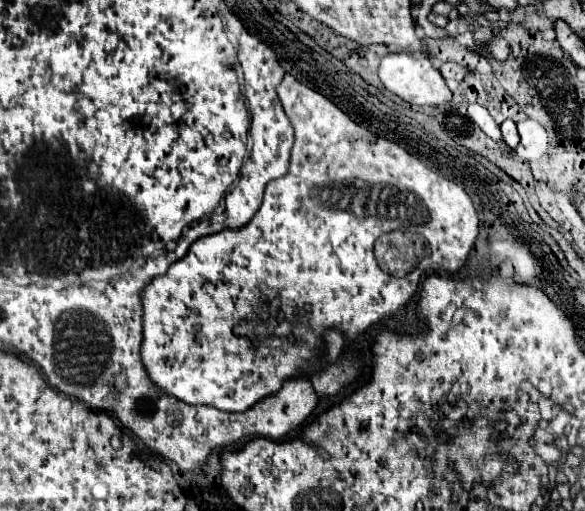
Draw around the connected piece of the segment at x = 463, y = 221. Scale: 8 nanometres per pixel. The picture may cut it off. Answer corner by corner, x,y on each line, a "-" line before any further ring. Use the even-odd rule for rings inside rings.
285,75
285,77
283,77
283,81
281,81
281,83
279,83
279,85
277,85
277,95
279,95
279,101
281,101
281,105
283,105
283,111
285,111
285,113
287,113
287,117
289,117
289,121
291,121
291,125
293,125
293,129
295,129
295,143
293,143
293,149
291,149
291,159
289,159
289,171
287,171
287,175
285,175
285,177
281,177
281,179
273,179
273,181
269,181
269,185
267,185
267,187
265,187
265,197
263,197
263,203
261,203
261,207
259,207
259,211
257,211
257,213
255,213
255,217
253,217
253,219
251,219
251,221
249,221
249,223
247,223
247,225
245,225
245,227
241,227
241,229
223,229
223,231
219,231
219,233
215,233
215,235
205,235
205,237
201,237
201,239
197,239
197,241
195,241
195,243
193,243
193,245
191,245
191,249
189,249
189,251
187,251
187,255
185,255
185,257
183,257
183,259
179,259
179,261
175,261
175,263
173,263
173,265
171,265
171,267
169,267
169,271
167,271
167,273
165,273
165,275
159,275
159,277
155,277
155,279
153,279
153,281
151,281
151,283
149,283
149,285
147,285
147,287
145,287
145,289
143,289
143,291
141,291
141,303
143,303
143,341
141,341
141,361
143,361
143,365
145,365
145,371
147,371
147,377
149,377
149,381
151,381
151,383
153,383
153,385
155,385
155,387
159,387
159,389
161,389
161,391
163,391
163,393
165,393
165,395
169,395
169,397
175,397
175,399
179,399
179,401
183,401
183,403
189,403
189,405
211,405
211,407
215,407
215,409
219,409
219,411
227,411
227,413
243,413
243,411
247,411
247,409
251,409
251,407
253,407
253,405
255,405
255,403
257,403
257,401
261,401
261,399
263,399
263,397
269,397
269,395
273,395
273,393
277,393
277,391
279,391
279,389
281,389
281,387
283,387
283,383
285,383
285,379
289,379
289,377
293,377
293,375
295,375
295,373
297,373
297,371
299,371
299,369
303,369
303,367
309,367
309,365
311,365
311,363
315,363
315,361
323,361
323,359
325,359
325,357
323,357
323,355
316,355
316,354
315,354
315,353
316,353
316,350
315,350
315,345
317,345
317,341
319,341
319,335
321,335
321,333
323,333
323,331
327,331
327,329
335,329
335,331
341,331
341,335
343,335
343,337
345,337
345,341
347,341
347,343
357,343
357,341
359,341
359,339
361,339
361,337
363,337
363,335
365,335
365,333
367,333
367,331
371,331
371,329
375,329
375,327
377,327
377,325
381,325
381,323
383,323
383,321
385,321
385,319
387,319
387,317
395,317
395,319
405,319
405,315
407,315
407,303
409,303
409,301
411,301
411,299
413,299
413,295
415,295
415,289
417,289
417,287
419,287
419,281
421,281
421,277
423,277
423,275
427,275
427,273
447,273
447,275
455,275
455,273
459,273
459,269
461,269
461,267
463,267
463,265
465,265
465,263
467,263
467,259
469,259
469,253
471,253
471,249
473,249
473,245
475,245
475,241
477,241
477,233
479,233
479,219
477,219
477,211
475,211
475,207
473,207
473,201
471,201
471,197
469,197
469,195
467,195
467,193
465,193
465,189
463,189
463,185
459,185
459,183
453,183
453,181
447,181
447,179
445,179
445,177
441,177
441,175
439,175
439,173
435,173
435,171
431,171
431,169
429,169
429,167
425,167
425,165
423,165
423,163
421,163
421,161
419,161
419,159
417,159
417,157
413,157
413,155
409,155
409,153
407,153
407,151
405,151
405,149
403,149
403,147
399,147
399,145
397,145
397,143
393,143
393,141
387,141
387,139
383,139
383,137
375,137
375,135
373,135
373,133
371,133
371,131
367,131
367,129
365,129
365,127
361,127
361,125
357,125
357,123
355,123
355,121
351,121
351,117
349,117
349,115
347,115
347,113
343,113
343,111
341,111
341,109
337,109
337,107
335,107
335,105
333,105
333,103
331,103
331,101
329,101
329,99
327,99
327,97
323,97
323,95
321,95
321,93
317,93
317,91
313,91
313,89
309,89
309,87
305,87
305,85
301,85
301,83
299,83
299,81
295,81
295,77
293,77
293,75
-
333,185
341,185
341,187
337,187
337,189
335,189
335,191
333,191
333,193
331,193
331,203
333,203
333,207
331,207
331,205
329,205
329,203
323,203
323,201
321,201
321,193
323,193
323,191
325,191
325,189
331,189
331,187
333,187
-
383,187
395,187
395,191
397,191
397,193
401,193
401,195
407,195
407,199
409,199
409,203
407,203
407,205
403,205
403,207
397,207
397,217
395,217
395,219
391,219
391,217
389,217
389,215
387,215
387,213
391,213
391,205
387,205
387,201
391,201
391,193
387,193
387,189
383,189
-
353,211
357,211
357,215
387,215
387,217
357,217
357,215
355,215
355,213
353,213
-
413,221
415,221
415,233
419,233
419,235
423,235
423,237
425,237
425,241
427,241
427,243
429,243
429,249
431,249
431,255
429,255
429,257
425,257
425,259
423,259
423,261
421,261
421,263
419,263
419,265
417,265
417,267
419,267
419,281
411,281
411,277
403,277
403,279
397,279
397,277
393,277
393,275
387,275
387,273
383,273
383,271
381,271
381,269
379,269
379,265
377,265
377,261
375,261
375,257
373,257
373,243
375,243
375,241
377,241
377,239
379,239
379,237
381,237
381,235
383,235
383,233
387,233
387,231
395,231
395,229
409,229
409,227
411,227
411,225
413,225
-
261,297
263,297
263,299
275,299
275,297
279,297
279,299
281,299
281,313
283,313
283,315
285,315
285,317
295,317
295,315
301,315
301,313
303,313
303,311
311,311
311,321
309,321
309,325
311,325
311,331
309,331
309,329
307,329
307,327
297,327
297,329
295,329
295,335
299,335
299,337
303,337
303,341
305,341
305,345
303,345
303,347
291,347
291,345
287,345
287,343
285,343
285,341
281,341
281,339
275,339
275,337
271,337
271,333
269,333
269,331
273,331
273,327
275,327
275,325
277,325
277,323
275,323
275,321
271,321
271,319
269,319
269,313
267,313
267,309
261,309
261,307
259,307
259,303
257,303
257,301
259,301
259,299
261,299
-
251,335
255,335
255,337
261,337
261,339
263,339
263,345
261,345
261,347
255,347
255,349
253,349
253,343
251,343

